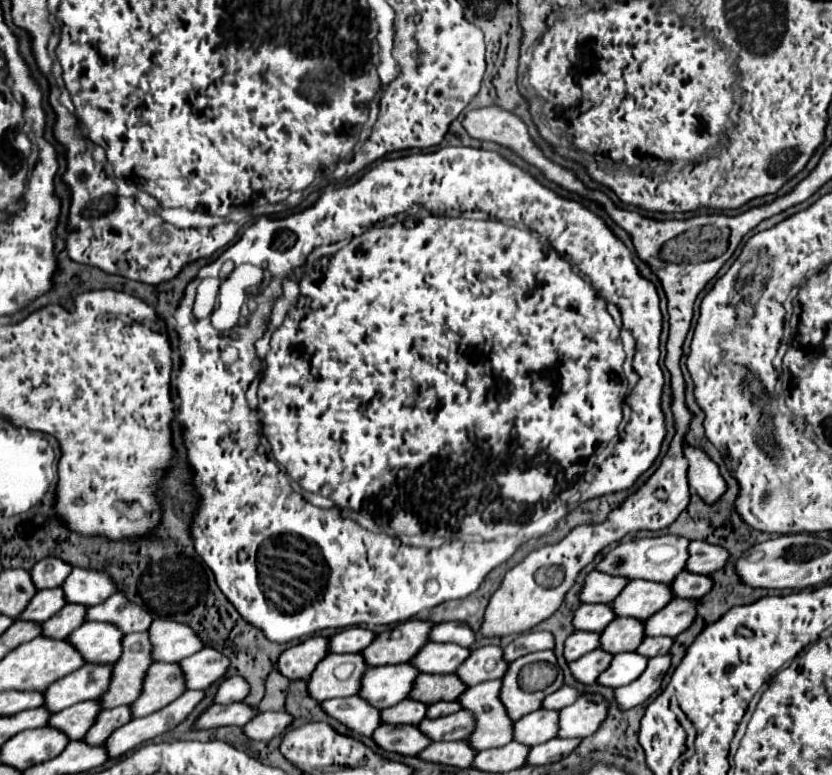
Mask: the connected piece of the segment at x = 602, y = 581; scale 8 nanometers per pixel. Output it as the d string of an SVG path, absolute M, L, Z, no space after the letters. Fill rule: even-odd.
M594 570L584 580L584 588L580 590L580 602L582 604L610 604L622 592L626 584L628 580L622 580L618 576L606 576Z

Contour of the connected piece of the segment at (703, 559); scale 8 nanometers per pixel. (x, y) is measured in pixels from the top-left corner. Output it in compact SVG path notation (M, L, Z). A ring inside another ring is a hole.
M690 542L688 546L688 564L684 566L688 572L694 574L712 574L726 564L728 552L722 546L714 546L708 542Z

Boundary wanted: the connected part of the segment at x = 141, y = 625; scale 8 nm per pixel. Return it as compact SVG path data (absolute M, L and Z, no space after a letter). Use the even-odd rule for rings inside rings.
M116 592L102 604L88 608L86 622L108 622L120 628L120 632L130 634L130 632L144 632L152 622L152 618L146 610L128 602L122 592Z

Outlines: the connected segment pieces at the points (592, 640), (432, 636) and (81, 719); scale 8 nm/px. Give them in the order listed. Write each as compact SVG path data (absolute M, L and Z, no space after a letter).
M574 632L564 642L564 658L566 662L574 662L580 656L596 650L600 644L598 632Z
M442 622L436 624L432 628L432 632L428 634L430 642L452 642L452 644L460 644L460 646L472 646L476 634L464 624L464 622Z
M96 700L78 702L70 708L64 708L50 716L48 726L64 732L68 740L80 740L88 732L88 728L94 724L96 714L100 712L100 706Z

